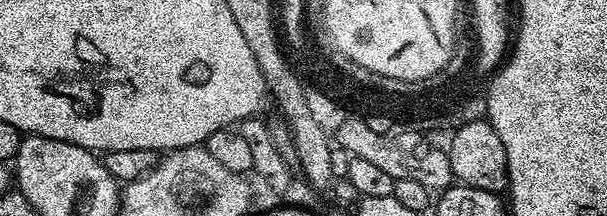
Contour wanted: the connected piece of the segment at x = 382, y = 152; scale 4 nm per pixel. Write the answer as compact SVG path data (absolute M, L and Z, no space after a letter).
M346 116L346 119L343 120L342 123L338 126L338 140L336 138L337 145L347 150L350 155L355 158L359 158L360 160L369 160L371 164L376 164L383 172L388 172L388 176L392 176L393 178L399 178L400 180L417 180L420 184L424 184L430 191L432 192L441 192L446 189L447 186L451 185L455 181L454 173L452 172L452 164L450 163L449 153L445 149L442 150L438 146L433 146L432 143L429 142L427 135L423 133L423 131L417 128L411 128L411 130L400 130L404 128L398 128L398 131L395 134L388 134L388 132L378 133L368 128L368 124L365 123L364 119L355 117L355 116Z

